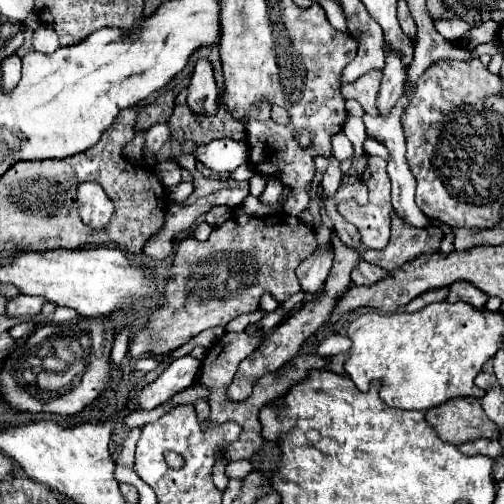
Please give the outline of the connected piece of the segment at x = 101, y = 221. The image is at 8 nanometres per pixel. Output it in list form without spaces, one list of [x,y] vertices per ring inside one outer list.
[[[82,183],[78,187],[78,211],[86,225],[102,229],[110,221],[114,205],[98,183]]]

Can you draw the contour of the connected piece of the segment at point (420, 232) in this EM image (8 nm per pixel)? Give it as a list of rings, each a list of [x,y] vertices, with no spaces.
[[[392,215],[392,237],[388,247],[384,251],[360,251],[360,255],[366,261],[386,271],[392,271],[396,269],[396,265],[402,267],[416,255],[440,251],[440,241],[442,241],[442,229],[408,227],[408,223],[402,223],[402,219],[398,219],[398,215]]]

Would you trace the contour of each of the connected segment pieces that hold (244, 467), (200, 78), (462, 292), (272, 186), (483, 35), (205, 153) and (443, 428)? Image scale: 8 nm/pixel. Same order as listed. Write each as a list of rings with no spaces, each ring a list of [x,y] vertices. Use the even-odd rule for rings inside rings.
[[[234,461],[234,463],[228,463],[226,477],[228,479],[242,479],[244,471],[252,471],[252,465],[248,461]]]
[[[200,59],[194,75],[188,85],[188,95],[186,95],[188,107],[196,113],[206,113],[206,115],[216,115],[218,107],[218,87],[214,83],[212,75],[212,65],[208,59]]]
[[[460,281],[460,283],[452,283],[452,285],[450,285],[450,293],[448,293],[446,301],[448,301],[448,303],[464,301],[464,303],[470,303],[472,307],[476,307],[476,309],[482,309],[484,303],[488,301],[488,297],[486,297],[480,289],[476,289],[474,285]]]
[[[268,179],[268,185],[264,189],[264,193],[258,197],[260,203],[264,205],[276,205],[284,199],[284,187],[276,183],[276,179]]]
[[[486,21],[486,23],[480,23],[476,27],[472,27],[464,37],[462,37],[462,47],[466,51],[474,51],[480,43],[488,43],[488,41],[494,41],[498,37],[498,23],[494,21]]]
[[[220,139],[208,145],[196,145],[194,157],[214,171],[234,171],[248,161],[248,149],[240,141]]]
[[[458,397],[444,405],[424,411],[424,419],[434,427],[440,439],[448,443],[466,443],[474,439],[498,439],[498,427],[486,417],[480,399]]]

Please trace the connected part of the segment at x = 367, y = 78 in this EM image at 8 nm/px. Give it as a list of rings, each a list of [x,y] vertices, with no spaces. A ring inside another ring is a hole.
[[[370,71],[370,73],[362,75],[360,79],[344,85],[342,95],[346,99],[356,99],[368,115],[378,115],[374,101],[376,101],[378,89],[380,89],[380,79],[382,79],[382,71]]]

